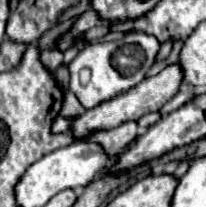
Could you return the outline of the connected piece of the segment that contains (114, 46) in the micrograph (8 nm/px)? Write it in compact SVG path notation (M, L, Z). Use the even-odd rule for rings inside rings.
M126 32L120 40L88 45L86 41L78 40L63 52L63 63L70 68L70 86L68 86L68 90L76 94L76 98L82 102L84 108L94 108L100 102L110 100L110 98L118 96L120 92L126 92L128 88L142 82L148 68L154 64L158 48L160 48L160 42L154 36L144 34L144 32ZM79 52L80 54L78 54ZM82 68L92 70L92 78L90 78L88 84L80 84L78 74L80 74Z

